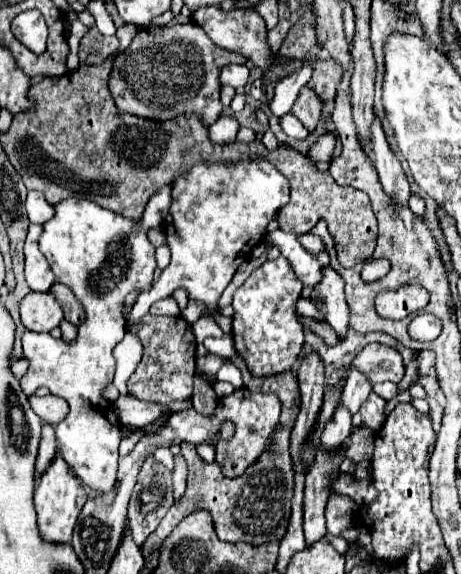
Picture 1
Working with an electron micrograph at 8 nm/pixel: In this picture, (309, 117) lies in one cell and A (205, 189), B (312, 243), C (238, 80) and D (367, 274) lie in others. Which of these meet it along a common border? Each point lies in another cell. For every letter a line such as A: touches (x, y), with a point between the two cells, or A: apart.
A: apart
B: apart
C: apart
D: apart

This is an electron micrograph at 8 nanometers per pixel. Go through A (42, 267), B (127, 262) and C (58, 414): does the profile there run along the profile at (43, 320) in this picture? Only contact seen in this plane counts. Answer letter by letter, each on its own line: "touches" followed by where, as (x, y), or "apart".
A: touches (39, 292)
B: touches (37, 331)
C: apart

